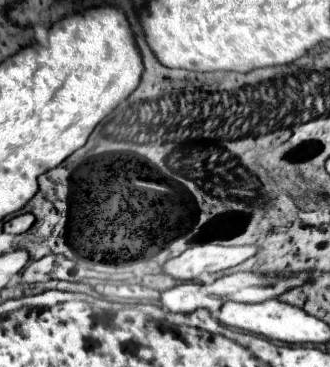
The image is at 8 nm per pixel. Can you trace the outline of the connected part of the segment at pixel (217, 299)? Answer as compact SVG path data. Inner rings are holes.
M302 270L302 272L270 272L270 274L256 274L256 272L236 272L230 276L222 276L214 280L212 284L180 284L174 286L166 292L162 292L162 304L170 312L194 312L198 308L208 308L210 312L218 312L224 302L264 302L270 298L280 298L284 292L294 290L298 286L304 286L314 278L312 270Z

